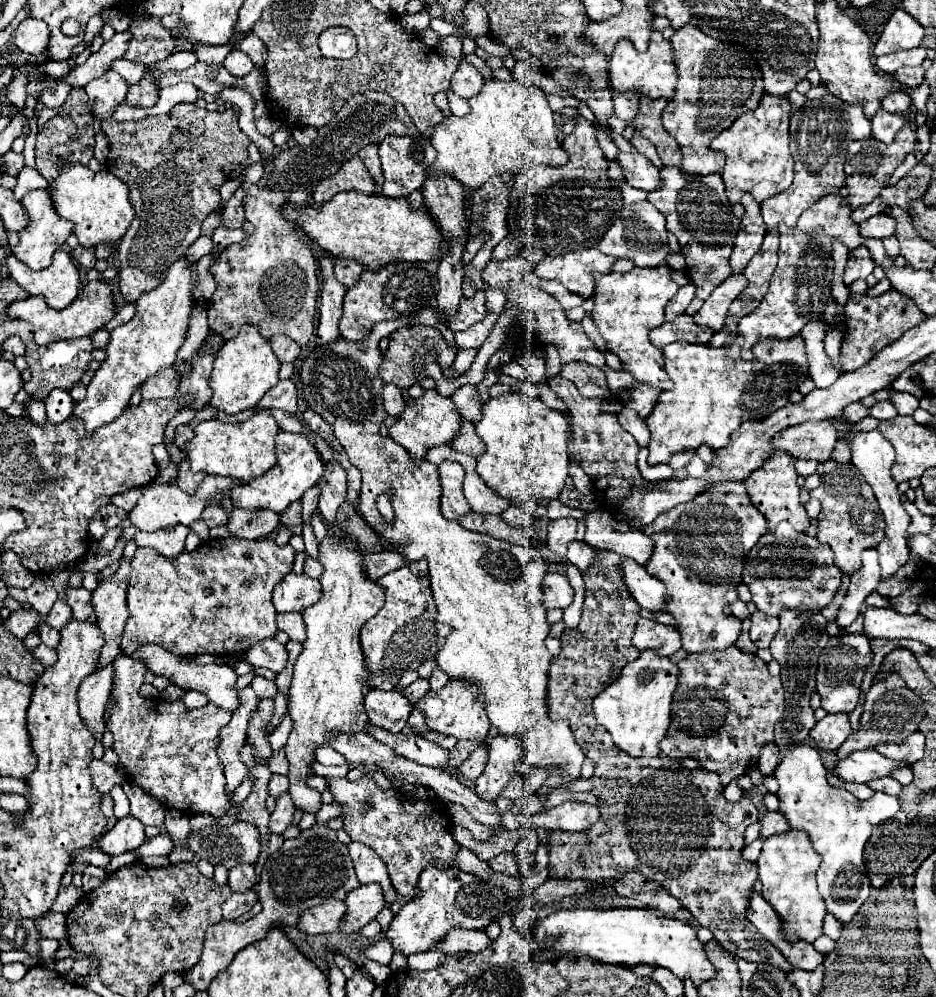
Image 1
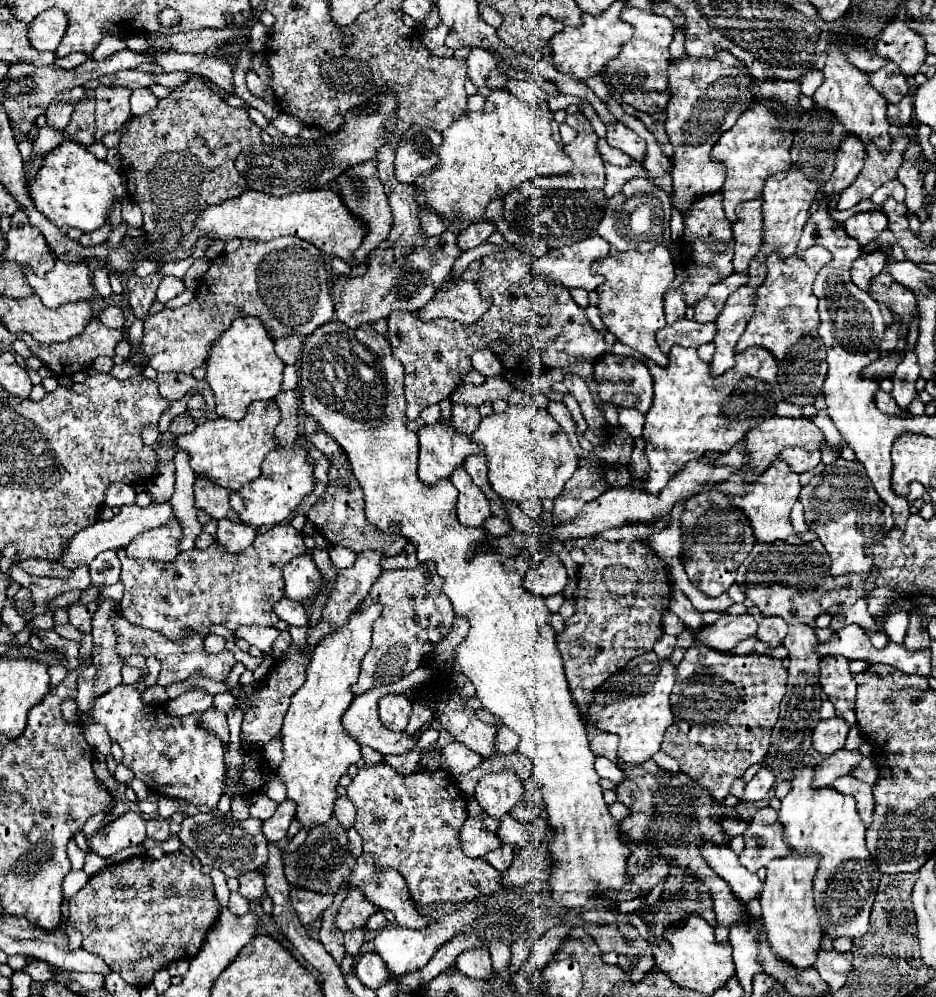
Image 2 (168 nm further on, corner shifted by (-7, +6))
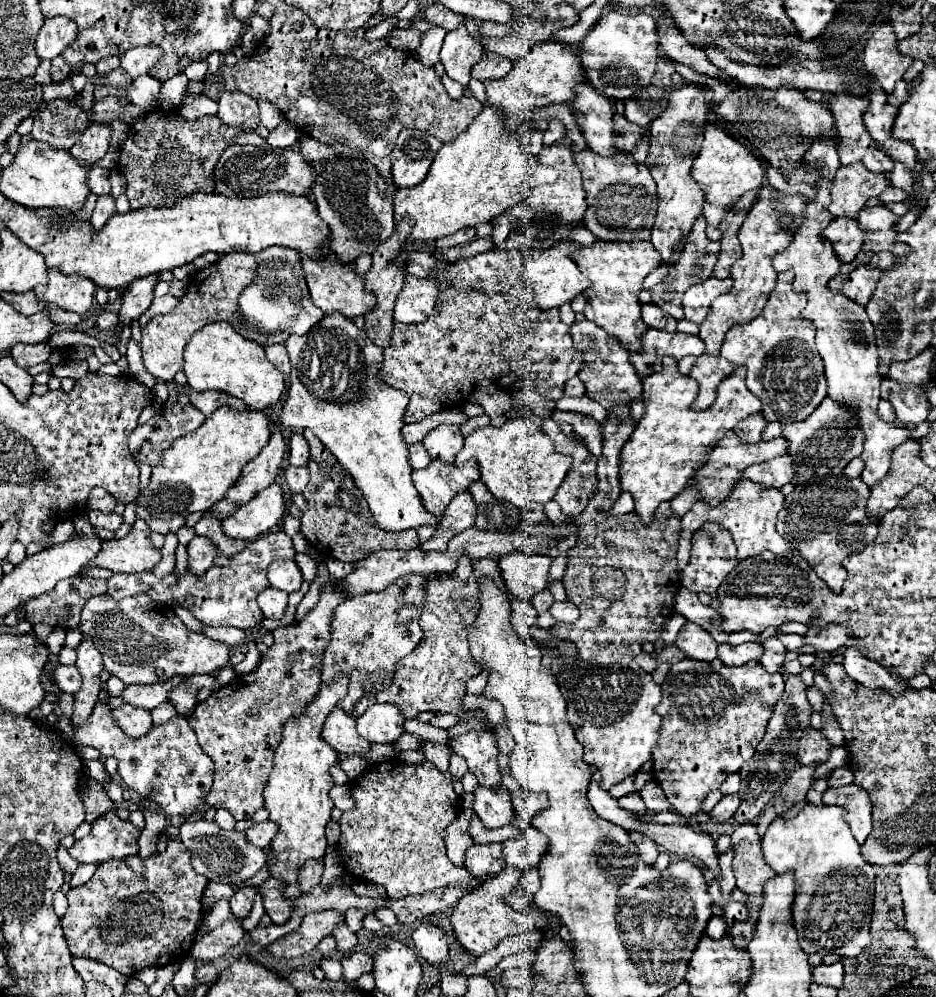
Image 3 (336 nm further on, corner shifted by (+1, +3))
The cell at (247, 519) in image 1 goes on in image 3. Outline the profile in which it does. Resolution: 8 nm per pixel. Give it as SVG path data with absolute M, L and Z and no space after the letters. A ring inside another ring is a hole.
M196 535L188 543L188 571L202 573L202 571L210 569L214 565L214 561L218 559L218 555L220 555L220 551L210 539Z

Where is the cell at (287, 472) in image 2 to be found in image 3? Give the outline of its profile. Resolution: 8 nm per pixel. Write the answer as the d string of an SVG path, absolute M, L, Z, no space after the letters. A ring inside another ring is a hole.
M278 481L270 483L266 489L258 491L248 503L240 505L232 515L222 521L226 535L234 539L254 539L268 533L280 523L286 513L284 491Z

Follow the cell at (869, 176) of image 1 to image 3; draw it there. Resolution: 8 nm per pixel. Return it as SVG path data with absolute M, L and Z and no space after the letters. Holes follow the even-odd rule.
M852 163L852 165L842 165L836 171L834 187L832 187L832 203L828 205L828 211L832 217L856 217L858 211L864 207L864 203L870 197L876 197L888 187L888 179L884 173L872 173L868 171L862 163Z

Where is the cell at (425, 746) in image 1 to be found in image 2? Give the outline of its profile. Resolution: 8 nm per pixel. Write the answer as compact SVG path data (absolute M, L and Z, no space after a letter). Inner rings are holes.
M388 686L374 688L372 692L360 694L354 698L354 704L350 704L346 716L342 716L342 724L346 726L346 732L354 736L360 744L366 744L374 748L380 754L404 754L416 746L416 736L410 736L408 732L396 734L390 732L378 718L376 712L376 696L390 694Z

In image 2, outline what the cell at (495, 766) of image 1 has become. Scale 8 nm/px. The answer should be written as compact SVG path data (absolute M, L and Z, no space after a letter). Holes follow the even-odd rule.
M502 770L496 774L482 776L476 784L474 798L492 818L502 818L510 814L514 804L522 798L522 782L512 770Z

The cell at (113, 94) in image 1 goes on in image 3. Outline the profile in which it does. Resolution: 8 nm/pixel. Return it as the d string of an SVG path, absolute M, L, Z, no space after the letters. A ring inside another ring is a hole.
M110 123L88 125L86 131L82 133L82 137L78 139L78 143L70 149L70 153L78 161L92 167L98 159L102 159L106 155L108 145L110 145L110 137L112 137L112 125Z

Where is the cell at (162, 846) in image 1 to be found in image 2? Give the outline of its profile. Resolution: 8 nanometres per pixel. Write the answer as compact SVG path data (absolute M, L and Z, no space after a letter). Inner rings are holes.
M212 812L188 816L182 822L180 842L184 842L202 864L218 868L232 878L240 878L246 872L258 870L268 860L268 840L262 834L262 822L256 818L234 820Z

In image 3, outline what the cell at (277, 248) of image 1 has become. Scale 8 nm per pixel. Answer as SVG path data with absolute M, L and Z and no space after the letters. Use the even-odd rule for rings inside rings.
M268 247L260 253L234 251L234 253L222 255L210 267L196 271L192 275L192 279L188 281L186 293L180 297L180 303L176 305L176 309L166 315L156 315L146 323L146 327L142 329L142 361L144 361L144 367L150 375L168 383L182 369L184 345L192 339L192 335L196 331L200 331L208 323L228 321L246 339L252 339L258 345L268 347L274 343L284 343L290 335L308 333L322 317L324 317L324 311L318 309L310 299L304 271L302 271L302 253L300 251L294 251L290 247ZM242 295L250 295L250 309L242 309L242 305L240 305Z

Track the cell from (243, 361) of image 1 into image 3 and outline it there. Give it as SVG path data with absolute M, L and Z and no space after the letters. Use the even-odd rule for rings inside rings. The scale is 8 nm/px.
M210 323L202 327L184 349L184 373L194 391L220 391L232 395L252 411L260 411L276 403L284 391L282 373L266 359L264 347L244 339L230 323Z

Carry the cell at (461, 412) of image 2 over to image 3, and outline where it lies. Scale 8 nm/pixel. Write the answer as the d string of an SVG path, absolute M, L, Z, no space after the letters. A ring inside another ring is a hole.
M438 425L424 437L422 443L432 459L454 461L464 445L464 437L460 433L460 425Z

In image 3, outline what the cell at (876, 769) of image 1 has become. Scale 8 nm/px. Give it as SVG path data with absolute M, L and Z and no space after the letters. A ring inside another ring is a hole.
M812 763L812 765L802 765L802 767L792 771L788 781L780 789L780 795L788 801L788 805L804 803L806 801L806 795L810 791L810 787L816 783L816 777L814 777L816 767L818 765Z

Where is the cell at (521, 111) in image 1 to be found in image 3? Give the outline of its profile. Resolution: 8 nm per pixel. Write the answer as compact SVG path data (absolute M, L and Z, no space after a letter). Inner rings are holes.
M488 101L482 107L484 109L466 131L440 147L428 177L420 185L396 191L394 219L400 221L402 217L410 217L414 221L410 233L412 241L436 241L462 227L490 223L518 201L526 199L534 187L558 179L556 169L540 163L526 151L520 135L506 125L500 107L490 105Z

